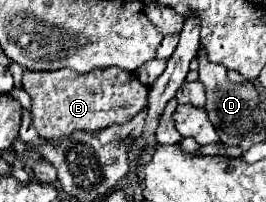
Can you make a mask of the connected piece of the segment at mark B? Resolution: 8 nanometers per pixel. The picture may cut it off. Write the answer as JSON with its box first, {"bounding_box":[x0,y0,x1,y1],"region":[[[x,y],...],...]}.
{"bounding_box":[21,67,147,139],"region":[[[119,67],[93,69],[89,73],[75,73],[71,69],[25,71],[21,85],[33,101],[33,125],[45,139],[63,137],[79,129],[93,133],[111,125],[127,123],[147,103],[147,87],[135,77],[135,73]]]}

